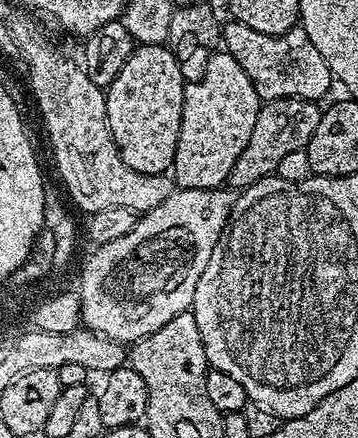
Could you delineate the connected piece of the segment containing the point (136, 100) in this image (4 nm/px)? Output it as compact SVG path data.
M146 43L134 46L131 57L127 57L127 65L119 69L119 77L115 77L115 81L111 81L105 91L109 132L119 149L119 157L123 157L125 164L135 169L135 173L163 175L172 168L175 149L179 145L179 125L183 115L186 82L181 72L181 62L174 57L168 46Z

